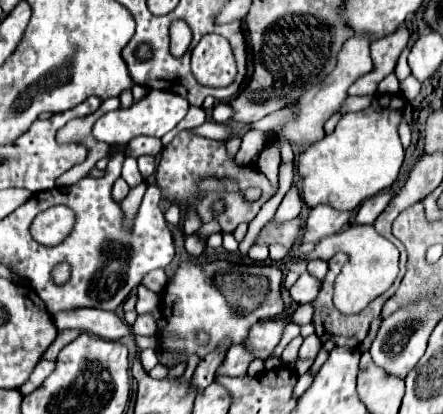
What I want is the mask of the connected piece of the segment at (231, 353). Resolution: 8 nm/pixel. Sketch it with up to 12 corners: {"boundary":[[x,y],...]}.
{"boundary":[[236,344],[216,374],[244,376],[254,354]]}

